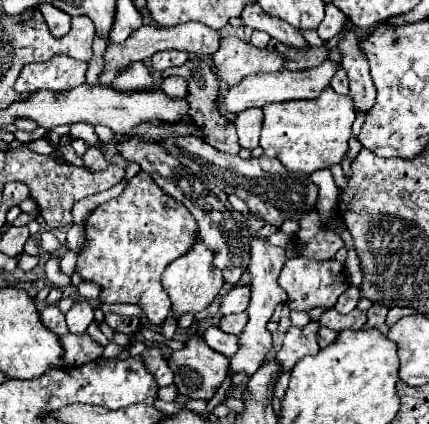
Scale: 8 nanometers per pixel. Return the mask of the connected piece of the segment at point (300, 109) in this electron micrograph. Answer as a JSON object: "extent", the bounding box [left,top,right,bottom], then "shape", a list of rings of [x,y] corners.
{"extent":[261,87,355,175],"shape":[[[325,87],[317,99],[267,103],[263,115],[261,147],[267,157],[279,159],[291,171],[311,175],[317,169],[339,163],[347,153],[347,141],[355,121],[355,109],[349,95],[339,95],[331,87]]]}

